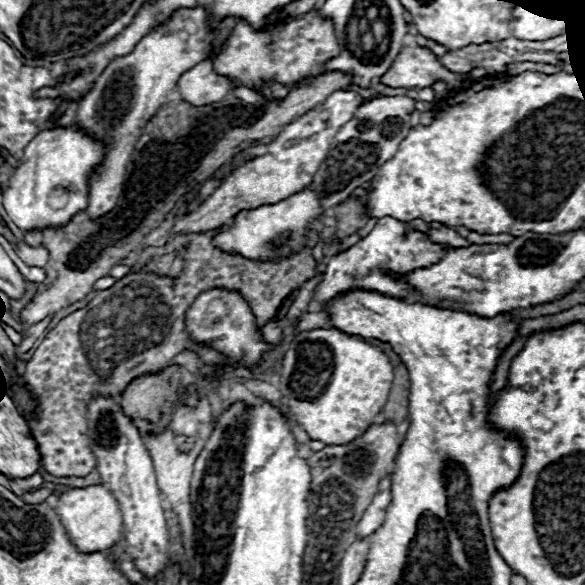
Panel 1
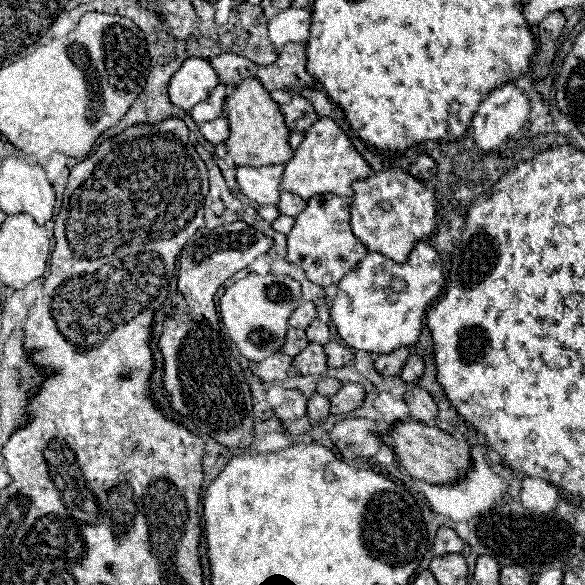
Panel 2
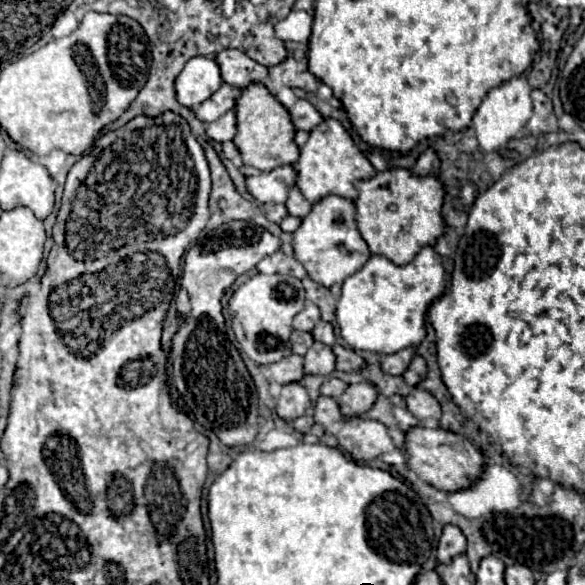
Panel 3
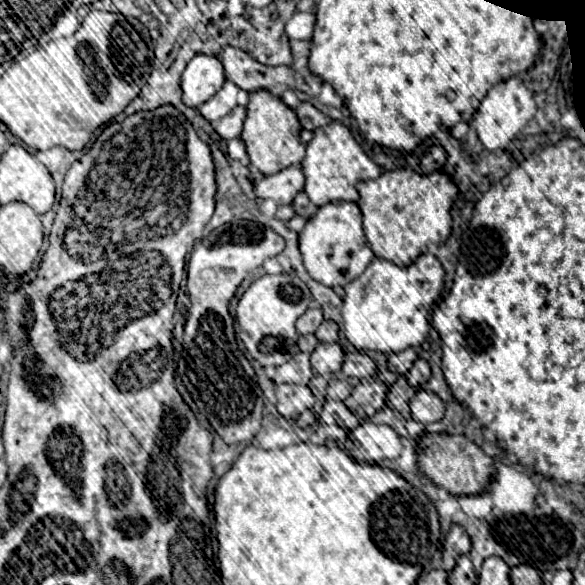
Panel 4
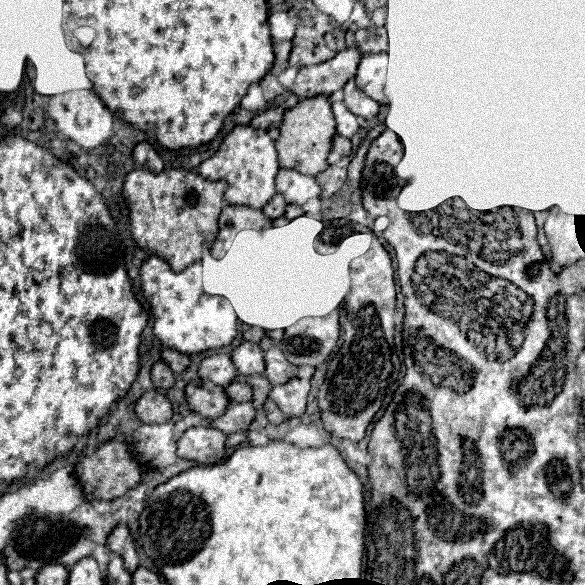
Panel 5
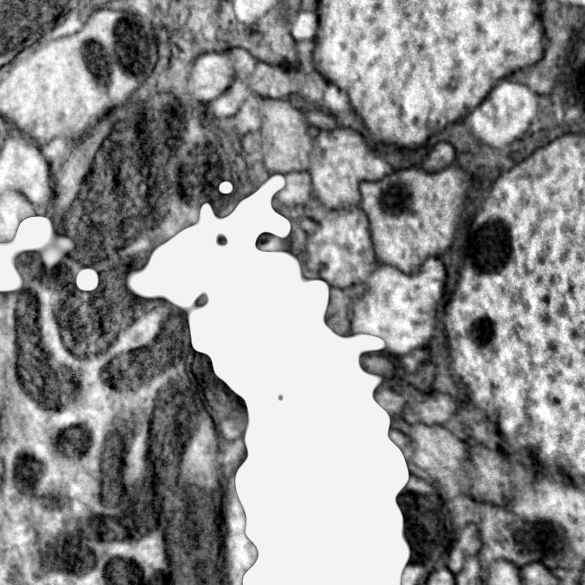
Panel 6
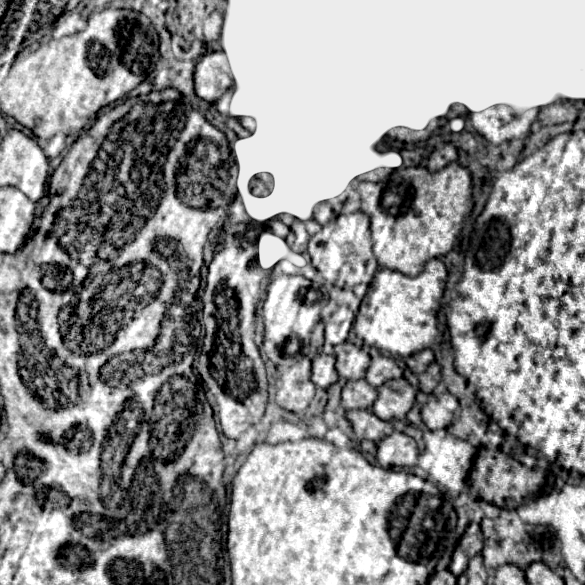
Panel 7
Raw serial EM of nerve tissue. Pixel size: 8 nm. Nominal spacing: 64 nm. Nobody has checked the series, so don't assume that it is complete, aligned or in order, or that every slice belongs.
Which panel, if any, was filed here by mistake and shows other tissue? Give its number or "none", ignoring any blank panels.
1

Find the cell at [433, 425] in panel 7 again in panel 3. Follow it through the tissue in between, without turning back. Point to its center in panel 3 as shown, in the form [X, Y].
[423, 404]

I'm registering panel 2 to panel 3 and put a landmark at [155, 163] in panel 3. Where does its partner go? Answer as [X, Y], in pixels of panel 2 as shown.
[155, 163]

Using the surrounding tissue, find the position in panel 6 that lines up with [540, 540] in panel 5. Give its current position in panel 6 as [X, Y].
[44, 540]

